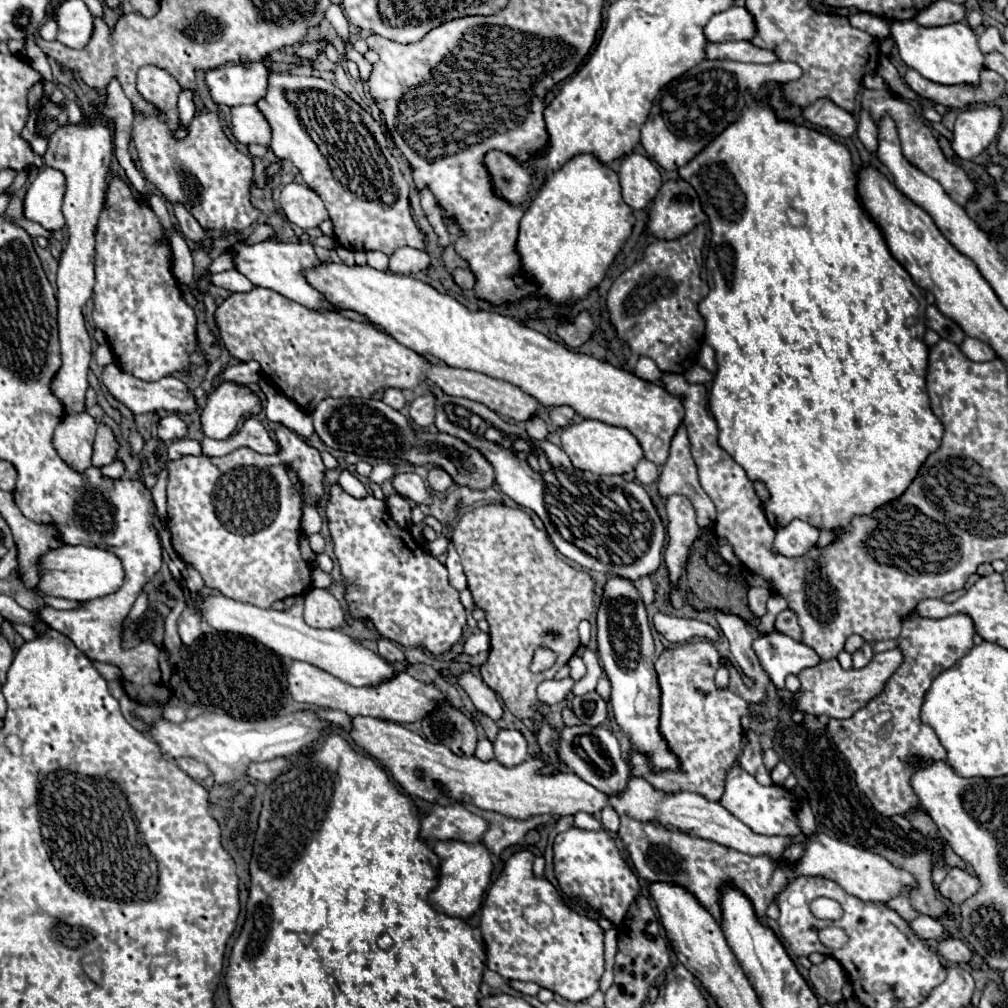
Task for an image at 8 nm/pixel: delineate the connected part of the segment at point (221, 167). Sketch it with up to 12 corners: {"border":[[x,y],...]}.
{"border":[[138,71],[134,113],[144,177],[204,229],[240,233],[252,159],[216,113],[198,111],[176,139],[178,81]]}

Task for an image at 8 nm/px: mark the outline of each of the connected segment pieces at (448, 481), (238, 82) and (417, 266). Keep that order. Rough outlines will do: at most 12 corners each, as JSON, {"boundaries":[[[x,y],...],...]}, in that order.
{"boundaries":[[[430,469],[428,485],[444,493],[452,483],[444,469]],[[266,61],[206,73],[218,105],[258,103],[268,89]],[[412,247],[389,257],[389,270],[414,275],[430,267],[430,255]]]}

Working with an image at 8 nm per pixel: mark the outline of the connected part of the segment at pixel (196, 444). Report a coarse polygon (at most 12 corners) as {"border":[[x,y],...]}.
{"border":[[178,439],[168,447],[168,459],[200,455],[202,445],[194,439]]}

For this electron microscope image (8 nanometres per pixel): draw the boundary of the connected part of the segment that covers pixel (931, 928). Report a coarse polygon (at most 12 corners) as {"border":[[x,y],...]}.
{"border":[[918,915],[910,923],[920,939],[938,939],[944,935],[936,919]]}

